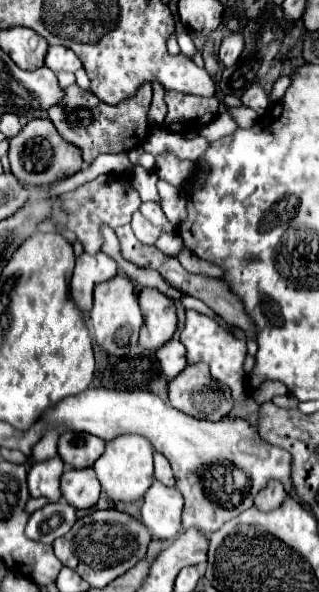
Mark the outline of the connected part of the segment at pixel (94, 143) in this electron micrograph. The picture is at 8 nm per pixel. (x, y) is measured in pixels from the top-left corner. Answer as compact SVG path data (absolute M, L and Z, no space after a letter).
M145 83L135 97L125 99L119 105L107 105L93 93L85 93L77 85L71 85L65 89L65 99L59 105L51 107L47 115L55 123L59 135L83 151L83 161L93 163L95 157L101 153L123 153L145 141L149 131L147 111L151 105L151 97L151 85Z

